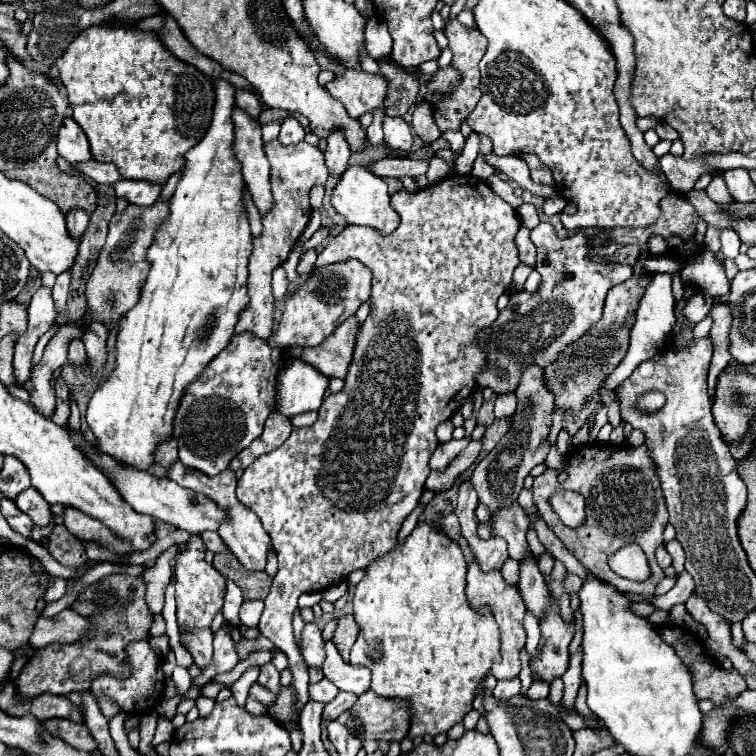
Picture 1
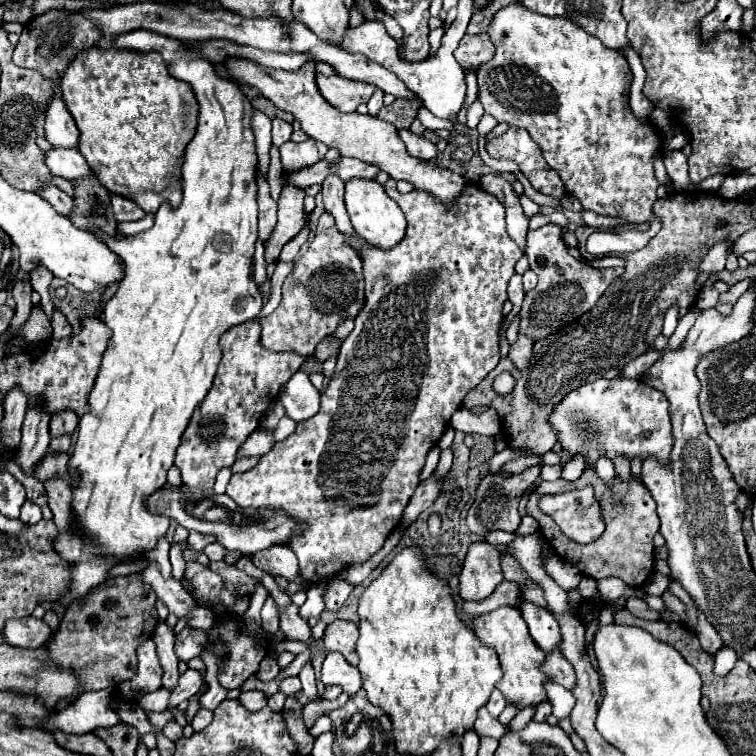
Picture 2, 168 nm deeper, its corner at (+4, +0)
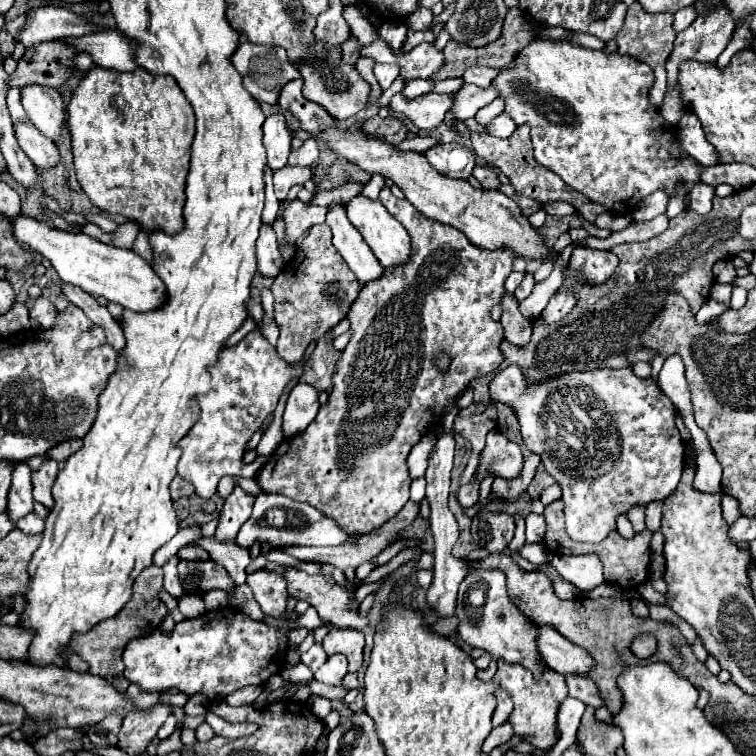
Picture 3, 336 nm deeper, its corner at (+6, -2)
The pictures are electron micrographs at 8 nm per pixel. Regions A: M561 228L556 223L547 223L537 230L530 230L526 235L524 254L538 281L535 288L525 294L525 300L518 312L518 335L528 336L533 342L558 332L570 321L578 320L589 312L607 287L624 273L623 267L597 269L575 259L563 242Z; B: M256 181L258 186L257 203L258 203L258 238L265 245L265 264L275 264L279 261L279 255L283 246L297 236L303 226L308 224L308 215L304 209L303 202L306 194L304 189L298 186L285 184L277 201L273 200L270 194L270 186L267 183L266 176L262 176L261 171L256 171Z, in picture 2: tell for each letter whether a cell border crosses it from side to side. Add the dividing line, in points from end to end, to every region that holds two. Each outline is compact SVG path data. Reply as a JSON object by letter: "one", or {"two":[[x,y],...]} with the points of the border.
{"A":"one","B":{"two":[[277,201],[276,222],[264,243]]}}

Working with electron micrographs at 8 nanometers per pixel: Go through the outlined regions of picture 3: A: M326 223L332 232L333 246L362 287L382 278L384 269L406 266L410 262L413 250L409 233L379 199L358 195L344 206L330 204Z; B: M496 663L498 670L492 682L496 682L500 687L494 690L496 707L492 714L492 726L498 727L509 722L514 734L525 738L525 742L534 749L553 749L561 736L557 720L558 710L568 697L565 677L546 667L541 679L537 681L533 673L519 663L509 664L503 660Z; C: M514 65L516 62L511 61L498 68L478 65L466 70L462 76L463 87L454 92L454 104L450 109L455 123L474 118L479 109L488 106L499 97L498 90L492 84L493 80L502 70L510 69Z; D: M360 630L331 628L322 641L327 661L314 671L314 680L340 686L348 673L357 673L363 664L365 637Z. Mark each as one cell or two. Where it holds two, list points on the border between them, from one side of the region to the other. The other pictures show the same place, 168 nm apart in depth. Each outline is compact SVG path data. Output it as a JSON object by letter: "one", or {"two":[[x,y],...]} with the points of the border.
{"A":{"two":[[344,206],[350,223],[358,231],[374,257],[384,268]]},"B":{"two":[[500,687],[508,694],[513,703],[508,721]]},"C":{"two":[[491,84],[486,87],[479,87],[470,83],[463,85]]},"D":{"two":[[328,655],[341,653],[346,658],[348,672]]}}

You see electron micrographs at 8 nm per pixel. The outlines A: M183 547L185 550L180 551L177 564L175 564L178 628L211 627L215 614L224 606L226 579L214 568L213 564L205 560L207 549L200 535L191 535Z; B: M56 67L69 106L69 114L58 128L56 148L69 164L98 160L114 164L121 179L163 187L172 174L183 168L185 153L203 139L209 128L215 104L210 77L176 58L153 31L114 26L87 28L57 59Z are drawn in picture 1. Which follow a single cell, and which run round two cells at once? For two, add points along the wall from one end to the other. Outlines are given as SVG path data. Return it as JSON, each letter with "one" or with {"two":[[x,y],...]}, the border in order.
{"A":"one","B":{"two":[[69,114],[86,136],[92,159]]}}

